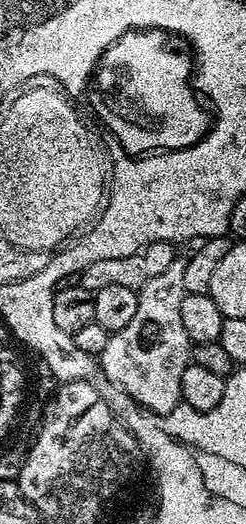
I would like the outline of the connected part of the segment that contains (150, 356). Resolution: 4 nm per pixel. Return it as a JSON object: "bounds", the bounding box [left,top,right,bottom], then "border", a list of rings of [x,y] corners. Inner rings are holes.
{"bounds":[98,256,190,414],"border":[[[177,256],[162,272],[162,276],[154,276],[150,284],[146,284],[138,291],[138,312],[130,319],[130,324],[118,332],[108,336],[106,348],[98,356],[98,370],[101,375],[109,378],[113,387],[125,390],[136,401],[136,405],[150,410],[154,414],[168,414],[175,406],[181,405],[180,389],[182,388],[182,372],[190,365],[190,343],[186,328],[182,328],[182,300],[184,299],[184,285],[182,272],[184,258]]]}

